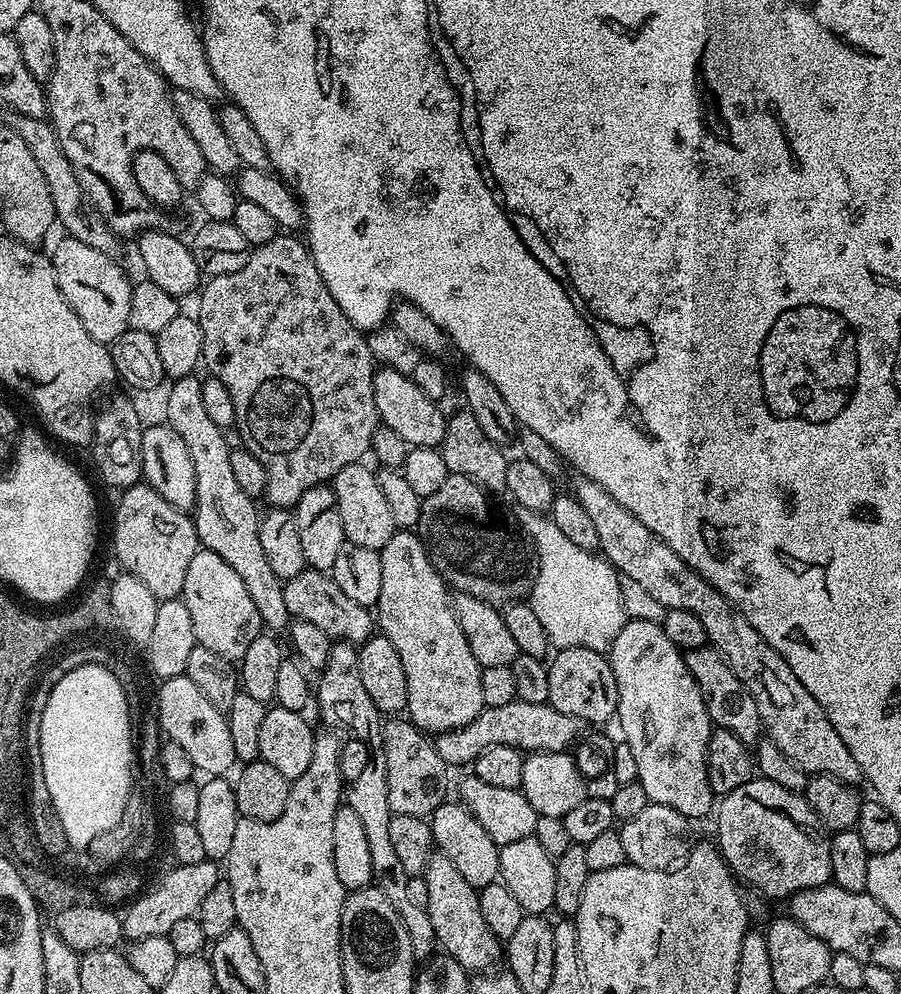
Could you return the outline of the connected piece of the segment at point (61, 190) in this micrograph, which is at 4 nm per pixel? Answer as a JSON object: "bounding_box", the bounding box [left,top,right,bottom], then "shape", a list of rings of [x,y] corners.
{"bounding_box":[10,115,121,258],"shape":[[[13,115],[11,119],[10,127],[26,141],[26,146],[30,146],[50,186],[50,198],[54,202],[59,227],[64,227],[68,231],[65,233],[71,239],[86,242],[86,246],[98,250],[98,254],[106,254],[113,258],[119,257],[121,237],[117,236],[114,230],[110,230],[106,221],[90,207],[84,195],[84,187],[78,182],[74,166],[70,166],[70,158],[66,158],[58,134],[52,129],[51,123],[47,119],[35,120],[29,116]]]}

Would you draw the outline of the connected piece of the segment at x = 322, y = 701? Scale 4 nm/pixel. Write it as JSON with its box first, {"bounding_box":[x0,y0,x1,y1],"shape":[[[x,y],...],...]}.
{"bounding_box":[314,640,384,753],"shape":[[[337,640],[332,645],[332,649],[328,651],[328,657],[324,663],[324,667],[319,669],[317,679],[314,684],[314,704],[320,707],[320,716],[325,720],[329,729],[335,730],[337,733],[349,736],[352,740],[365,740],[368,748],[372,752],[379,753],[384,746],[384,739],[380,733],[382,727],[382,713],[374,706],[370,694],[366,694],[366,685],[362,683],[362,673],[358,671],[358,658],[360,653],[357,645],[350,644],[346,640]]]}

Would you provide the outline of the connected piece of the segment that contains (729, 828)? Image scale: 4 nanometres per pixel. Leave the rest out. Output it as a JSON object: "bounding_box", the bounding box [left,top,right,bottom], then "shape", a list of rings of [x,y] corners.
{"bounding_box":[714,778,831,898],"shape":[[[754,778],[738,786],[738,790],[730,790],[730,794],[726,794],[719,801],[714,812],[715,816],[714,840],[721,856],[732,869],[732,875],[743,883],[745,880],[750,887],[757,888],[761,892],[757,892],[761,897],[790,898],[795,892],[817,888],[831,881],[830,833],[818,818],[818,814],[814,814],[814,810],[808,805],[803,794],[786,790],[786,786],[778,786],[778,782]]]}

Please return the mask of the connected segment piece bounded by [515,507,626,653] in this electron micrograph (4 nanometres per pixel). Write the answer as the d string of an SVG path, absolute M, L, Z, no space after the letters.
M517 507L515 511L517 520L515 523L534 545L538 567L536 585L532 588L530 603L534 614L538 614L542 627L546 629L549 645L556 650L585 648L607 653L612 647L614 638L618 638L626 622L624 592L620 589L622 580L616 569L604 559L603 555L596 552L584 552L578 546L574 546L574 542L570 542L570 538L566 538L566 534L562 534L562 530L558 530L558 526L554 526L554 522L547 515L522 507Z

